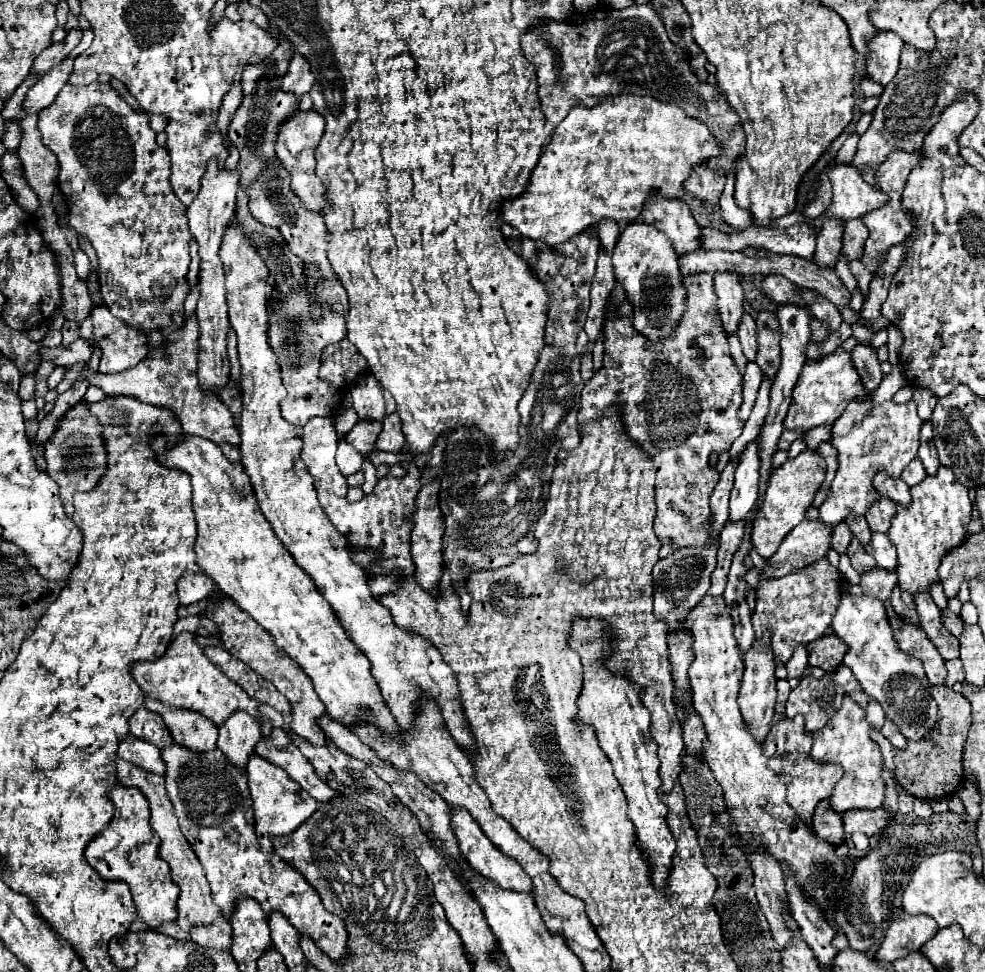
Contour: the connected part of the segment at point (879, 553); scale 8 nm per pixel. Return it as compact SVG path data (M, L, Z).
M872 532L872 540L866 546L866 552L872 554L876 558L876 566L886 570L886 572L894 572L898 566L898 558L896 558L896 548L890 542L890 538L886 534L878 534Z

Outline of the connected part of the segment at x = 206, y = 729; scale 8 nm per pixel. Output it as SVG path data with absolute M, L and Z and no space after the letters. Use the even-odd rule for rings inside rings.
M144 696L144 706L152 712L158 712L158 716L166 720L174 742L196 752L208 752L216 748L218 726L214 726L212 720L206 720L206 716L198 712L186 712L186 708L170 708L158 700L150 700L150 696Z

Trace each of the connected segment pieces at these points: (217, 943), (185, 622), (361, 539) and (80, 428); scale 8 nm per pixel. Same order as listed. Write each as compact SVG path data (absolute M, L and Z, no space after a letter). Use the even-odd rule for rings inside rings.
M214 920L214 924L208 926L198 926L194 932L190 932L190 940L206 946L206 948L216 948L216 950L230 950L232 944L232 926L228 920Z
M186 616L186 618L180 618L178 622L176 622L176 626L174 626L174 636L178 636L182 630L192 630L192 632L196 632L198 628L210 628L210 626L214 626L206 616Z
M312 418L302 431L302 462L314 478L318 500L330 522L342 536L350 536L350 544L354 544L356 548L378 548L378 552L386 556L382 568L374 568L374 580L368 580L368 584L372 584L372 594L378 600L378 596L386 596L386 592L394 588L394 582L390 580L390 576L386 576L386 572L394 572L400 576L414 574L414 560L410 556L410 516L414 514L414 496L418 496L418 488L422 486L422 472L416 468L414 462L402 462L408 474L400 478L384 478L376 484L372 496L362 498L362 504L348 504L346 478L340 474L334 462L338 446L334 422L330 418Z
M80 402L64 416L64 420L60 420L52 440L44 446L44 456L48 464L46 472L60 486L60 496L68 518L72 516L74 510L72 496L76 492L92 490L102 478L102 474L106 472L106 450L100 434L102 434L102 426L98 424L98 418L86 408L86 402Z

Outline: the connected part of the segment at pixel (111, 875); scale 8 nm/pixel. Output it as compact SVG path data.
M116 784L110 790L110 800L114 802L116 812L106 830L102 830L88 844L84 856L104 880L124 880L130 886L138 916L152 930L156 930L164 922L172 922L176 918L176 900L180 888L174 884L168 864L158 856L160 838L150 828L150 808L146 796L138 788Z

